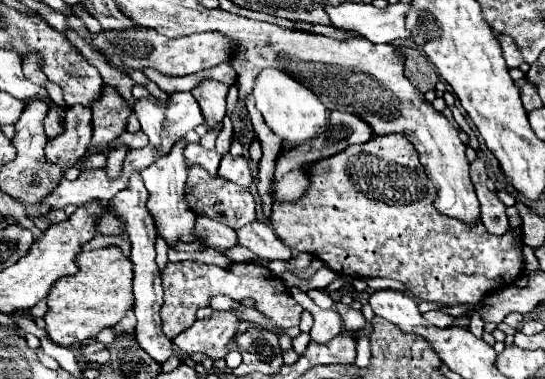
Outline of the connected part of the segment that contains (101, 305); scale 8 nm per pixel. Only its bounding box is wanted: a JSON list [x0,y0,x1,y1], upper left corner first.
[45,247,133,347]

